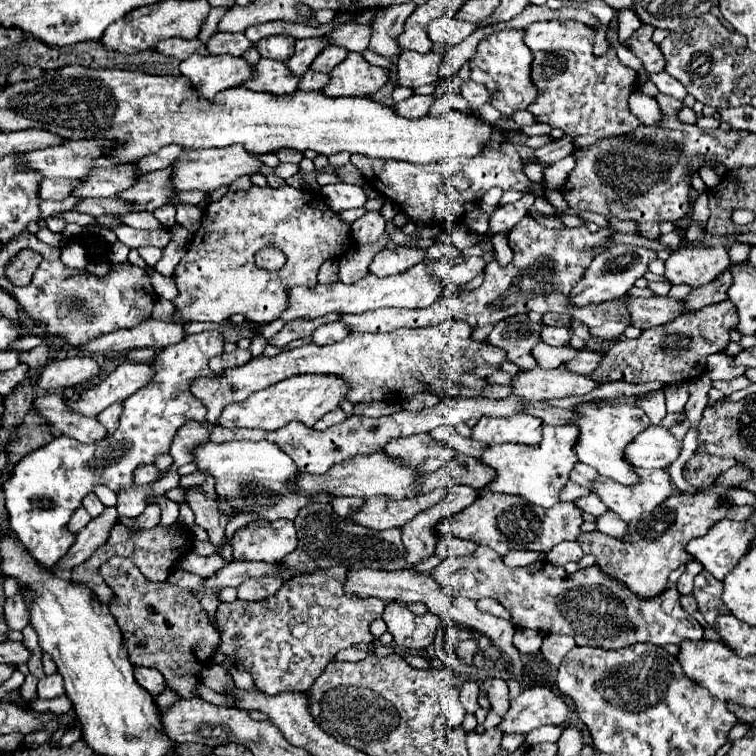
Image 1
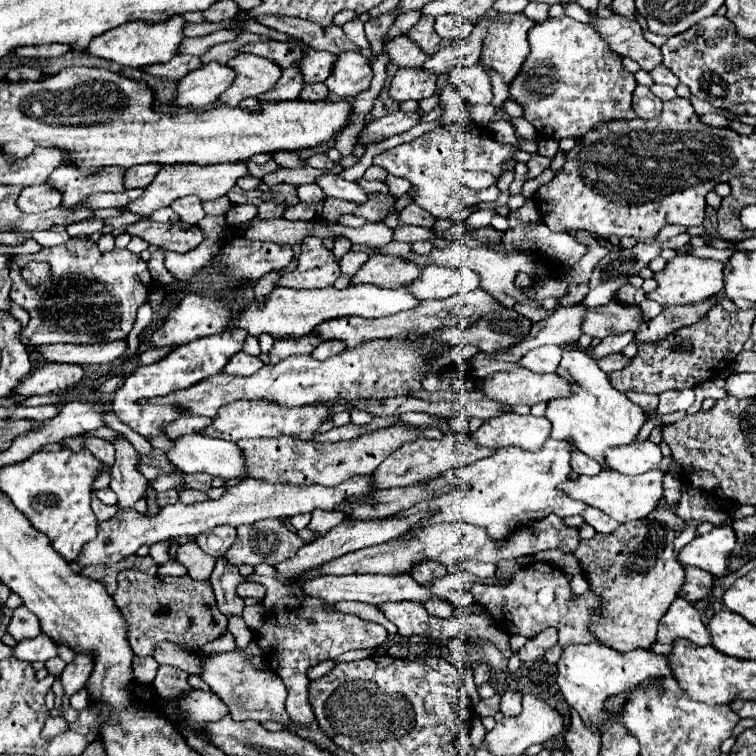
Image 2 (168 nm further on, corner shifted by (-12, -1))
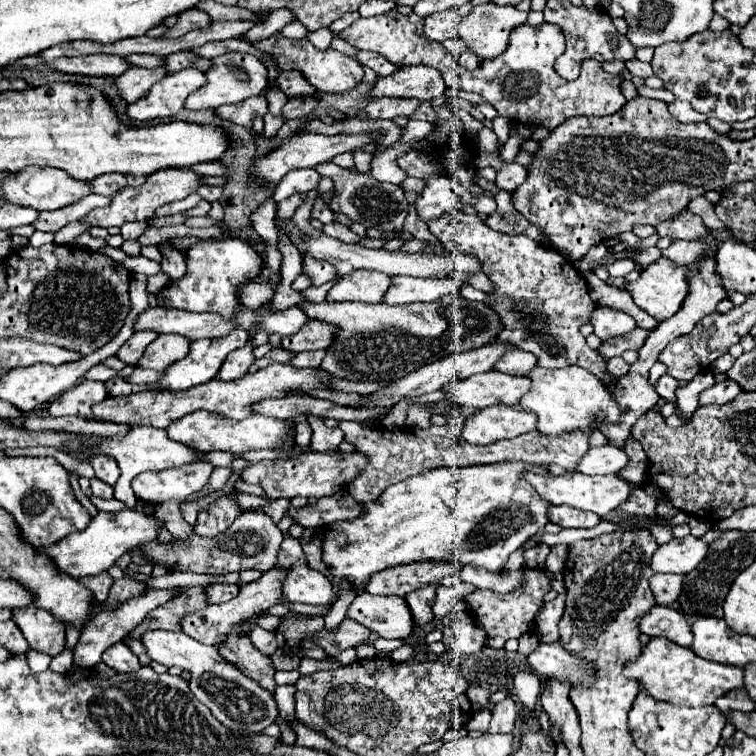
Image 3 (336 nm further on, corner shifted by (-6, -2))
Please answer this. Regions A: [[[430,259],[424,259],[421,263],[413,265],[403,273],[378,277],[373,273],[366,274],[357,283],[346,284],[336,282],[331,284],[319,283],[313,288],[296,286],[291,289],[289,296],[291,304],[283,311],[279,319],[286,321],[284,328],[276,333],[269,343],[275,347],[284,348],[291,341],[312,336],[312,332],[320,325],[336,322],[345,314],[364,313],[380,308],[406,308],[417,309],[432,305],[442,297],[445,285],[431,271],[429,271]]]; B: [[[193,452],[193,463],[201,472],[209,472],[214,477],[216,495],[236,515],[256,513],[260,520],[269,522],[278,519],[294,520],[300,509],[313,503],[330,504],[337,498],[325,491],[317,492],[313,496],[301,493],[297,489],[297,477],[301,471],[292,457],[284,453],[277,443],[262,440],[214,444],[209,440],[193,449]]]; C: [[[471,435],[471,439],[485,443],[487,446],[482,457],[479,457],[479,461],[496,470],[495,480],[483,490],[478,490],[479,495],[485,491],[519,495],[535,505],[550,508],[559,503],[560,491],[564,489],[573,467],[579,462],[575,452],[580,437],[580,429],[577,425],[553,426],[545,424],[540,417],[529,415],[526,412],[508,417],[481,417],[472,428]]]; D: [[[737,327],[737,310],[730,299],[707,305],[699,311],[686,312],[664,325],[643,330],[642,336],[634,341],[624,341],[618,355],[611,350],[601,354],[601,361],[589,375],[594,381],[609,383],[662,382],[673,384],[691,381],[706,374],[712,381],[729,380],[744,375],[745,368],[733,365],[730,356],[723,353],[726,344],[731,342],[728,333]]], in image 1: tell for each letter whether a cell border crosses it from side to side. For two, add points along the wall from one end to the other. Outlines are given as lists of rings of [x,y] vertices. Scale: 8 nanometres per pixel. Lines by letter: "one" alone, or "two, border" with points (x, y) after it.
A: two, border (342, 314), (332, 311), (321, 316), (293, 318), (286, 322)
B: one
C: two, border (545, 424), (542, 430), (542, 438), (535, 444), (503, 442), (487, 446)
D: two, border (722, 352), (712, 352), (706, 358), (705, 373)

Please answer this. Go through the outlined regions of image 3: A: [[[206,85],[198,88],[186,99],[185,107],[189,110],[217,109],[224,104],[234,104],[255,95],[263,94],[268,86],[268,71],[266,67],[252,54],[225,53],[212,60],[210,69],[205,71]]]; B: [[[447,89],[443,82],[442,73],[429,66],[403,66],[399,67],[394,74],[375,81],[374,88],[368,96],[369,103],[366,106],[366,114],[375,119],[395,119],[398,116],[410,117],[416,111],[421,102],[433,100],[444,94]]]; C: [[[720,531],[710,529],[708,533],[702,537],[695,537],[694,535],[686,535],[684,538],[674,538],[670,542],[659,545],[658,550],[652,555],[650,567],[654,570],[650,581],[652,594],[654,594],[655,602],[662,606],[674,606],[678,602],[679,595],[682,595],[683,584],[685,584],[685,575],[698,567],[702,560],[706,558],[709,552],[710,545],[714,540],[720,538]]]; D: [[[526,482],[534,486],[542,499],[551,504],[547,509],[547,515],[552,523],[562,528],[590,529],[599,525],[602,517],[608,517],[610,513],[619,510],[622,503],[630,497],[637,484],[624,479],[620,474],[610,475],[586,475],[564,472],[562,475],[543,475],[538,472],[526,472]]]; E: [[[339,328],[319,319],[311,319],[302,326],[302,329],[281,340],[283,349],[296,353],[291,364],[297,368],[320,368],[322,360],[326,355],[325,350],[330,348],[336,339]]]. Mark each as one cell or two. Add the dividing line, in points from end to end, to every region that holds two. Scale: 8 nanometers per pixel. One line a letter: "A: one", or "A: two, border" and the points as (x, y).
A: one
B: two, border (369, 99), (371, 97), (383, 96), (414, 97), (420, 102)
C: two, border (655, 574), (658, 572), (674, 572), (684, 575)
D: two, border (551, 505), (576, 506), (583, 510), (591, 510), (601, 517)
E: two, border (324, 350), (306, 350), (296, 354)

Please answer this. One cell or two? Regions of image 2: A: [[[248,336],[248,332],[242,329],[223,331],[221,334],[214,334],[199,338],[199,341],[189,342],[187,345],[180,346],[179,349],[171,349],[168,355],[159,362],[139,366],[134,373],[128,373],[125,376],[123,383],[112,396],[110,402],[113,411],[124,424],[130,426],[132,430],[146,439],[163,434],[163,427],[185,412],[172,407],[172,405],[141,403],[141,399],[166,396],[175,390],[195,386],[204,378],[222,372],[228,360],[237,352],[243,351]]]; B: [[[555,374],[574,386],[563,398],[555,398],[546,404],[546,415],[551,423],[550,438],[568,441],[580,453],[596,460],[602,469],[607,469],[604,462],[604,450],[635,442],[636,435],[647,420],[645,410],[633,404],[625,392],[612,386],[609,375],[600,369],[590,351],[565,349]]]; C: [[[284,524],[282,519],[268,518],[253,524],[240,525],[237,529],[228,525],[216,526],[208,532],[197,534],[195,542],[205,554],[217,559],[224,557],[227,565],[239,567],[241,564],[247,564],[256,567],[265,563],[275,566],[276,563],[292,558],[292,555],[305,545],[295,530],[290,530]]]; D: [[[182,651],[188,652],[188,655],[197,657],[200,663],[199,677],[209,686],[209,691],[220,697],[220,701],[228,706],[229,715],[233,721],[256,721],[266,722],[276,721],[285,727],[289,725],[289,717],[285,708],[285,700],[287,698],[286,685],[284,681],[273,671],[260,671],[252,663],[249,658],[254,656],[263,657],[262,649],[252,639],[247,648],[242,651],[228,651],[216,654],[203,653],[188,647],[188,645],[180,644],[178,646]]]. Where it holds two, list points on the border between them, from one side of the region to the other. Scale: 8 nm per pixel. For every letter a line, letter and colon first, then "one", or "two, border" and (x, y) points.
A: one
B: one
C: two, border (237, 529), (234, 541), (224, 551), (223, 556)
D: one

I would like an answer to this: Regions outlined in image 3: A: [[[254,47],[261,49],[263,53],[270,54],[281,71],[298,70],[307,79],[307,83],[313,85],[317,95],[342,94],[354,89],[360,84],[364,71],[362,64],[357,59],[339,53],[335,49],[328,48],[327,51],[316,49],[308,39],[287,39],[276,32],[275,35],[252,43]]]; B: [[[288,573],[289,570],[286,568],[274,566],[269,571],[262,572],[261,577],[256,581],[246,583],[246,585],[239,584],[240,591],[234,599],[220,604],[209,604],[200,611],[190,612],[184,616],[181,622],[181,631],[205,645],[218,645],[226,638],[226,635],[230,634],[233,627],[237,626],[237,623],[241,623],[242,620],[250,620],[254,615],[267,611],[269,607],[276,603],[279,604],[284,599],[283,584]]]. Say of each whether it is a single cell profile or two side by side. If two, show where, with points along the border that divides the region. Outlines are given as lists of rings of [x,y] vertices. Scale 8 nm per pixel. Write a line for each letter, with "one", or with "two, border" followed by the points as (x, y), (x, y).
A: one
B: one

